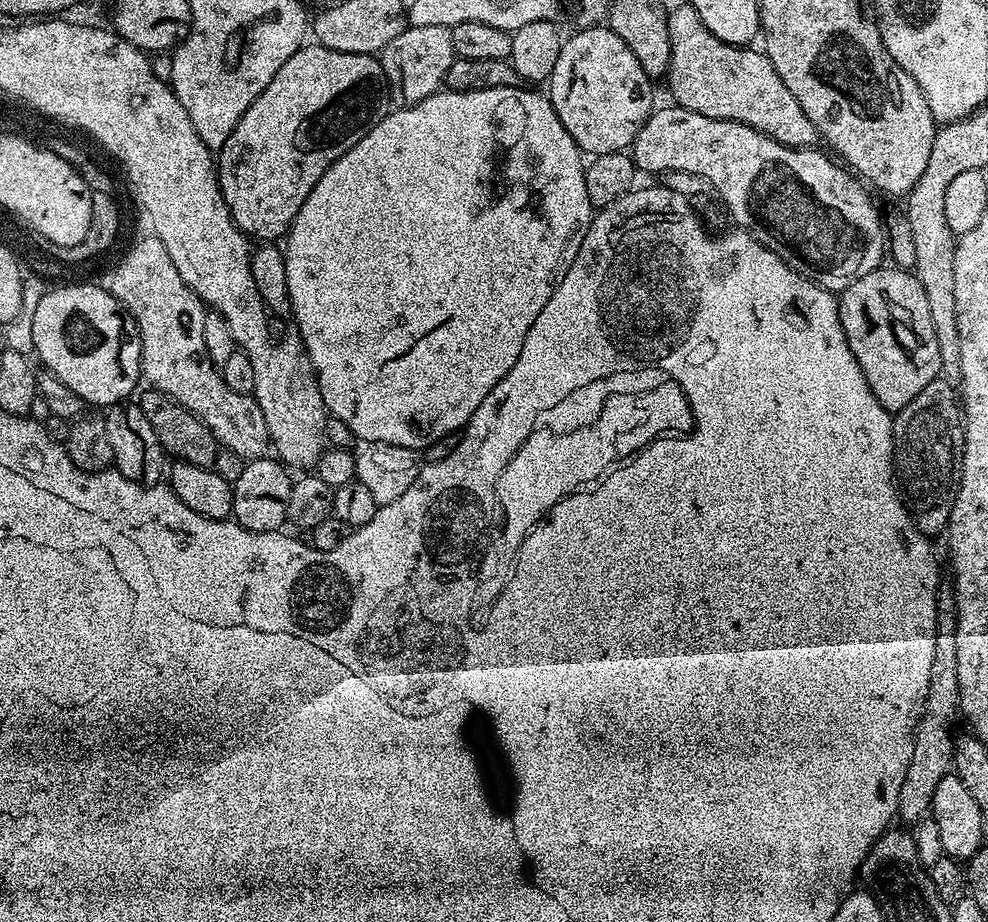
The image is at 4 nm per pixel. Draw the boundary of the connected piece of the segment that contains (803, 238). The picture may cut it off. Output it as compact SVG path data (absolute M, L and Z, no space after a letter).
M671 106L672 108L657 107L652 115L642 126L642 130L636 135L636 140L632 143L630 155L636 162L637 169L648 172L658 172L665 174L672 170L686 171L691 174L700 174L714 184L720 201L728 210L728 215L733 221L737 220L739 227L743 231L749 232L755 240L762 242L762 246L766 246L778 258L782 258L782 262L786 262L790 267L796 269L802 276L808 277L814 284L820 285L821 288L833 293L839 294L843 292L846 286L850 286L850 282L854 282L858 278L862 278L862 274L870 274L870 270L881 267L886 260L886 220L876 209L876 204L872 201L873 193L847 167L841 166L831 155L823 156L822 153L816 152L815 147L810 148L791 148L785 144L779 144L774 138L770 138L766 134L762 134L758 130L754 130L750 126L746 126L742 122L734 122L733 120L719 120L718 118L706 118L702 114L694 114L694 110L686 110L679 106Z

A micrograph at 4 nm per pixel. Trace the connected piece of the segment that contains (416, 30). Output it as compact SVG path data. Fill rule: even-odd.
M408 26L402 31L382 52L379 53L378 59L380 65L384 67L384 77L388 80L389 85L401 96L405 105L417 104L426 98L430 98L434 93L444 88L444 79L446 70L457 60L457 54L454 50L454 38L452 29L446 26Z

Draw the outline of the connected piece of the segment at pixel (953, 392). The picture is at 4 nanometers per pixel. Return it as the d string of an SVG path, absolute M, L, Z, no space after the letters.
M943 378L930 382L892 422L892 455L894 476L912 524L929 538L948 527L950 510L954 506L960 462L964 458L964 421L962 401L957 389Z

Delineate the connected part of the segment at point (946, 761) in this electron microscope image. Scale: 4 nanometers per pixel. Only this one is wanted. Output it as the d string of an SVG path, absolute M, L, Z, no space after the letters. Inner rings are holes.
M941 586L936 589L936 641L934 642L934 663L930 665L930 686L926 690L924 709L920 711L920 721L916 723L912 741L914 754L910 754L910 766L906 766L906 778L902 778L902 794L898 794L899 819L908 824L916 824L929 815L934 798L934 790L938 790L938 782L953 771L952 753L954 751L954 731L952 723L958 720L960 691L958 690L958 662L956 661L956 602L952 589Z

